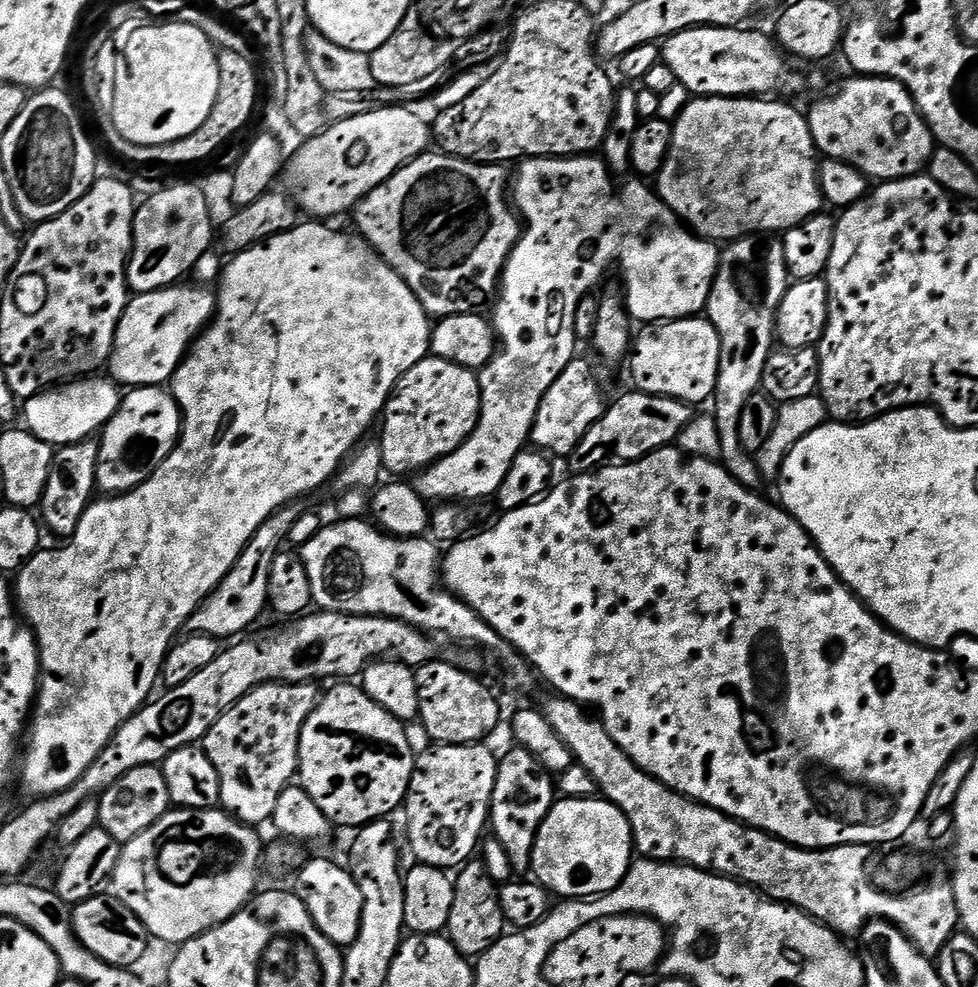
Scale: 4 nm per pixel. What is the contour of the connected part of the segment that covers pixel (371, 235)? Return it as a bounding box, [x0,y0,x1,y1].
[356,150,522,317]

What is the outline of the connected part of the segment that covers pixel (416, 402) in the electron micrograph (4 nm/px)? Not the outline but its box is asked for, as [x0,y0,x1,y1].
[378,354,480,478]

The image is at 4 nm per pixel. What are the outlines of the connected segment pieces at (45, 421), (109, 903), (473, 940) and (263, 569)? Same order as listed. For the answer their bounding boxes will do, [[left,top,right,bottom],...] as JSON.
[[22,378,122,446],[72,894,150,969],[446,858,506,958],[185,499,310,640]]

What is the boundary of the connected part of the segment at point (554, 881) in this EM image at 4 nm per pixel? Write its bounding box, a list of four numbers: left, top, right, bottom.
[531,797,634,899]

